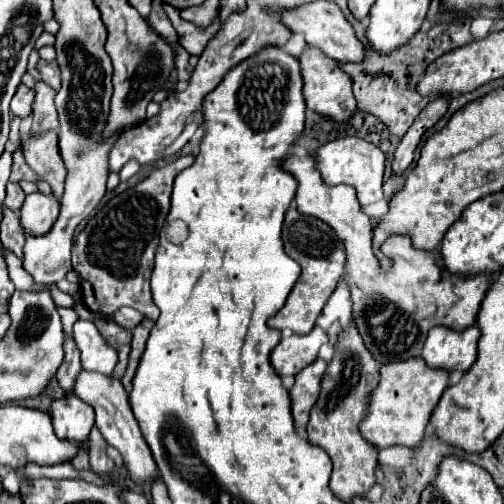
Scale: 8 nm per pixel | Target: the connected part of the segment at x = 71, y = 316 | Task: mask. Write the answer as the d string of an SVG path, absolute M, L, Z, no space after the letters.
M59 307L59 315L61 315L61 323L63 323L63 329L67 335L71 335L71 325L77 321L77 313L73 309L67 309L67 307Z

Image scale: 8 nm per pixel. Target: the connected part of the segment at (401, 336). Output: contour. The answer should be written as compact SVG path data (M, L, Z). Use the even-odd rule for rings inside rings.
M291 155L285 161L285 169L289 169L299 181L297 189L297 209L299 213L309 213L327 221L343 241L347 249L347 275L343 277L351 287L353 299L353 321L367 343L367 349L375 355L379 363L391 361L407 361L413 357L421 357L423 341L431 327L443 325L455 331L467 329L475 323L483 295L489 285L489 277L453 277L441 279L443 275L443 259L439 249L419 251L413 249L411 239L407 235L393 235L383 245L381 251L391 257L393 265L389 271L379 269L377 257L371 249L371 219L361 213L359 201L355 197L355 189L351 187L325 187L319 171L313 167L313 157L299 159Z

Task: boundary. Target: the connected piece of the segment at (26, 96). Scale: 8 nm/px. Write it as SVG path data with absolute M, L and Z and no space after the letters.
M19 85L13 99L11 99L11 113L25 119L31 115L31 105L33 105L33 97L35 97L35 91L29 89L27 85Z

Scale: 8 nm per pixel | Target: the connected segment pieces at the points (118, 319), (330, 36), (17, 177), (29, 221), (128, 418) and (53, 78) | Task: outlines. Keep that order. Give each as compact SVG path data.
M123 307L119 309L115 315L113 315L113 321L125 329L133 329L135 325L139 325L139 321L143 319L143 315L135 309L129 309L129 307Z
M333 1L303 3L303 5L293 7L293 9L279 9L279 17L281 17L281 23L285 27L289 27L291 33L301 33L311 47L321 49L331 59L343 61L343 63L359 63L359 61L363 61L363 45L355 37L353 27L343 17L343 13L337 7L337 3L333 3Z
M15 151L13 153L13 165L11 165L11 177L9 177L9 181L21 181L21 179L37 181L35 173L31 173L31 169L27 169L27 163L23 161L23 155L19 151Z
M35 191L27 195L21 207L21 225L31 235L43 235L47 233L47 229L51 229L57 215L59 215L59 201L55 199L55 195Z
M81 371L75 379L75 385L73 385L73 393L87 401L89 405L93 405L95 409L95 425L99 429L99 433L103 435L103 439L115 447L123 461L125 461L125 467L131 475L131 479L135 483L153 483L155 479L159 479L159 469L151 457L151 451L149 451L149 445L143 441L143 435L141 435L141 429L131 413L131 407L129 407L129 401L127 401L127 391L123 389L121 381L115 379L115 377L105 377L101 373L91 373L91 371Z
M39 59L37 69L39 69L39 73L41 73L41 79L43 79L45 83L49 83L55 91L61 87L61 75L59 75L59 67L57 67L55 61Z

